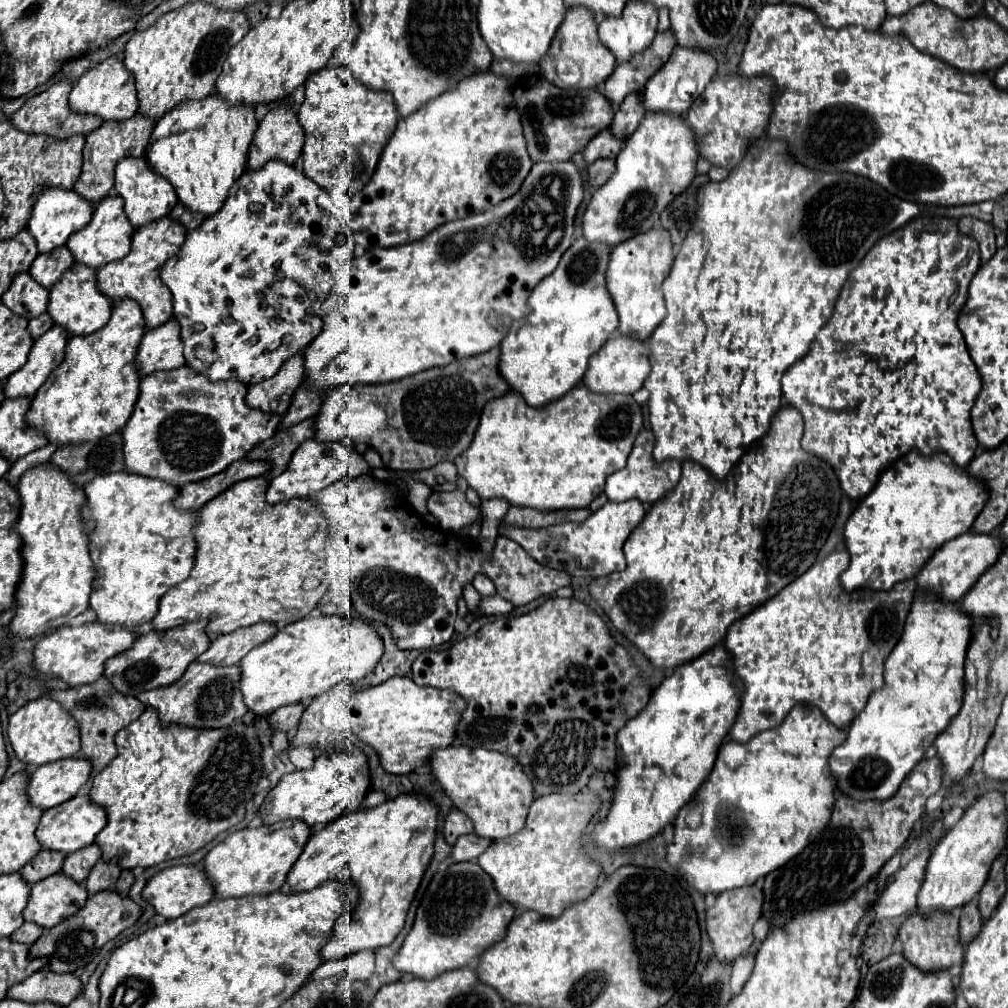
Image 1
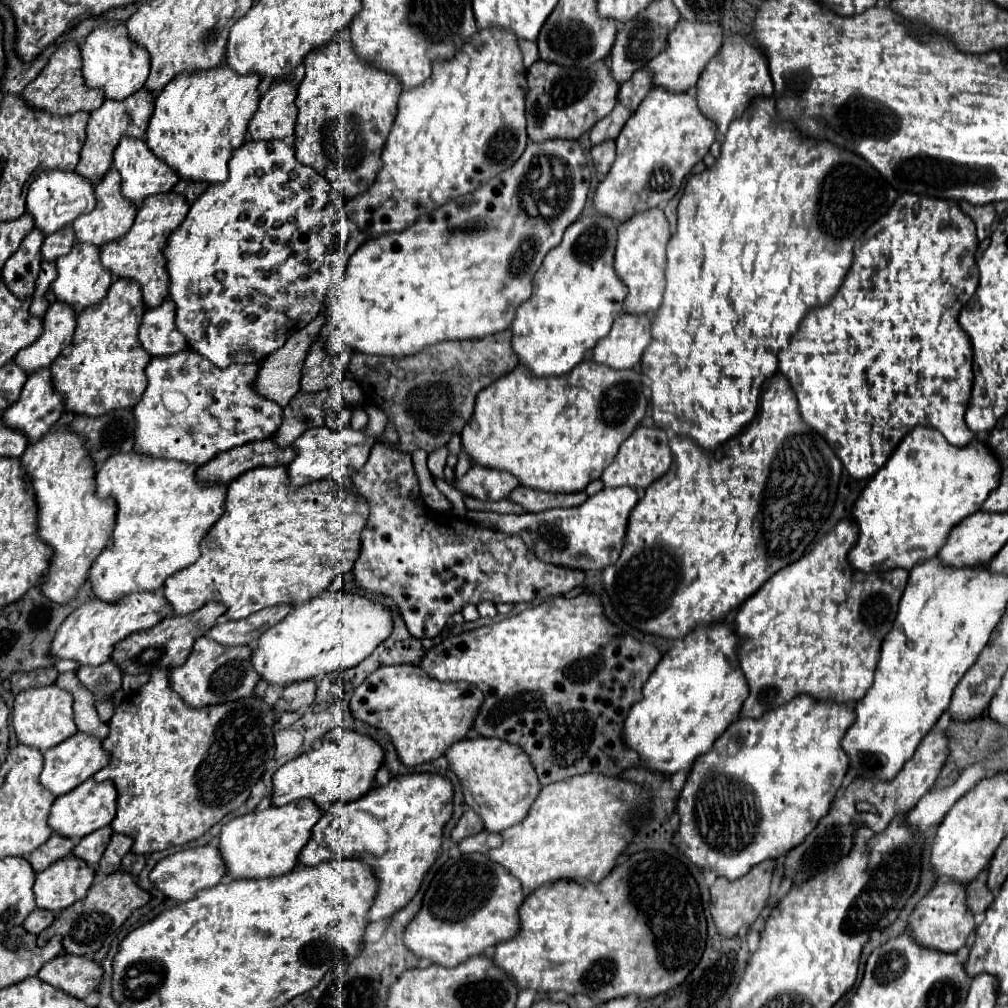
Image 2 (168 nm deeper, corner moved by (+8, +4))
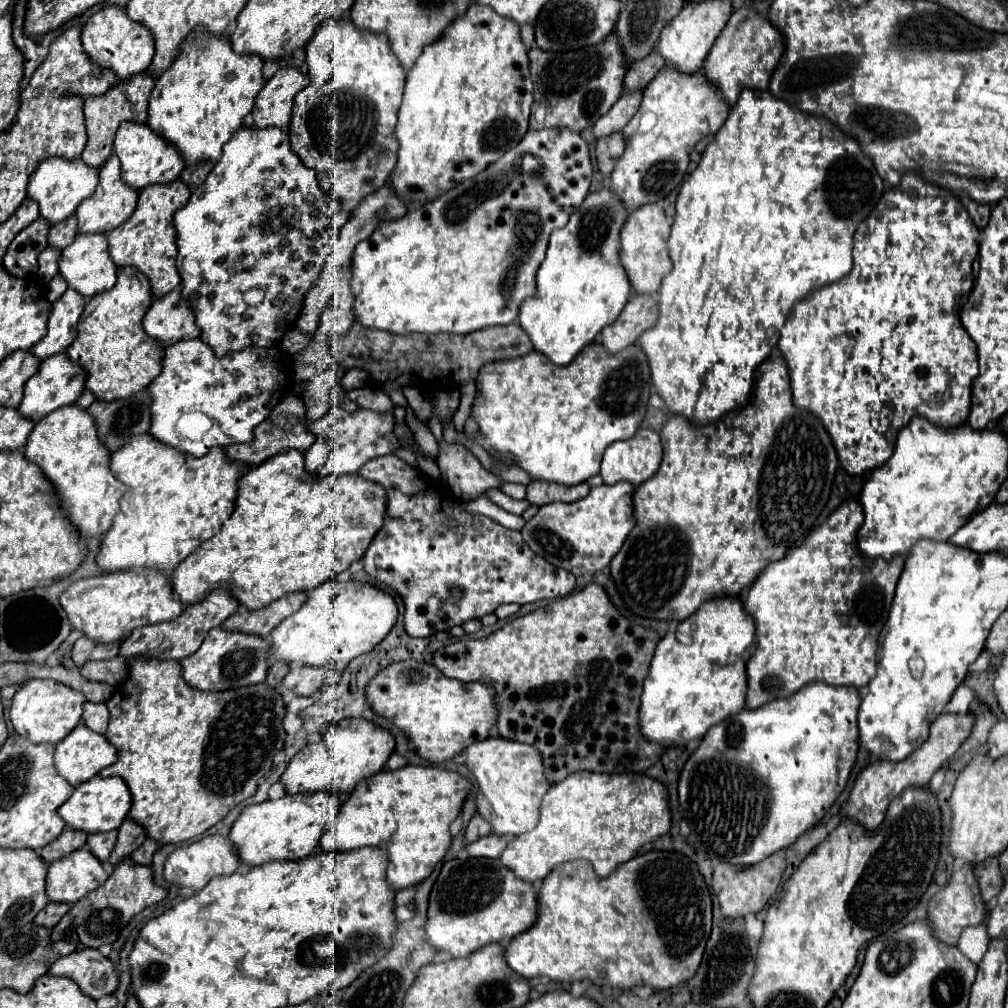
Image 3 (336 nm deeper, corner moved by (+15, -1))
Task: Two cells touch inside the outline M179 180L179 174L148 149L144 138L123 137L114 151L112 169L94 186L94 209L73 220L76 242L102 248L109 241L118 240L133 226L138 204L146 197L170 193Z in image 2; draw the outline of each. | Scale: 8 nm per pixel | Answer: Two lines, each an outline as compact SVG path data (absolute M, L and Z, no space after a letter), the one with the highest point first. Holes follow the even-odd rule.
M123 137L114 151L112 168L120 174L120 190L123 196L136 205L142 204L146 197L170 193L180 180L175 170L148 149L144 138Z
M114 168L109 169L99 183L96 183L95 198L96 204L91 212L80 215L73 220L72 229L76 235L76 242L80 244L96 245L102 248L109 241L118 240L133 226L138 206L126 200L120 190L120 174Z

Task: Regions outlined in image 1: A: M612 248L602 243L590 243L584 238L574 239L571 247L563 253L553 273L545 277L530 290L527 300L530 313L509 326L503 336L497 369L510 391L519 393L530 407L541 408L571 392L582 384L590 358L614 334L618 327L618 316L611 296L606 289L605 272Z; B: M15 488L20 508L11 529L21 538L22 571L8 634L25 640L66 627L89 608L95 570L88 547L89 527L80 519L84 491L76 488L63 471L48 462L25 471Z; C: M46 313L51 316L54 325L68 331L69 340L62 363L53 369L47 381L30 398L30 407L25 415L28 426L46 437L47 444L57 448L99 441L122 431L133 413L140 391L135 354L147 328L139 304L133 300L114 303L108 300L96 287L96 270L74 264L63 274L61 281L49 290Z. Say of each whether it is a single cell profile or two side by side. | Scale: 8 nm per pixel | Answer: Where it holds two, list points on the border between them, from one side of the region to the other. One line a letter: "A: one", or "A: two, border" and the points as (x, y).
A: one
B: one
C: two, border (113, 303), (111, 305), (110, 317), (105, 324), (89, 334), (69, 337)

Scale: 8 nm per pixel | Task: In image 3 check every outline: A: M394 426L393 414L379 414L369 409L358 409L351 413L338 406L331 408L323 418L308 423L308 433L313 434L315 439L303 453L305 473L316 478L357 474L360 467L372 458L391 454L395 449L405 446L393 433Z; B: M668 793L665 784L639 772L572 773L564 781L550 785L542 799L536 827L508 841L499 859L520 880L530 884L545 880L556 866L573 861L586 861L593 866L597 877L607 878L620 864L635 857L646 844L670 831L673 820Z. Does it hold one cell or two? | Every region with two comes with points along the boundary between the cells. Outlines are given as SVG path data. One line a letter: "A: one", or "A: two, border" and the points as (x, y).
A: one
B: one

